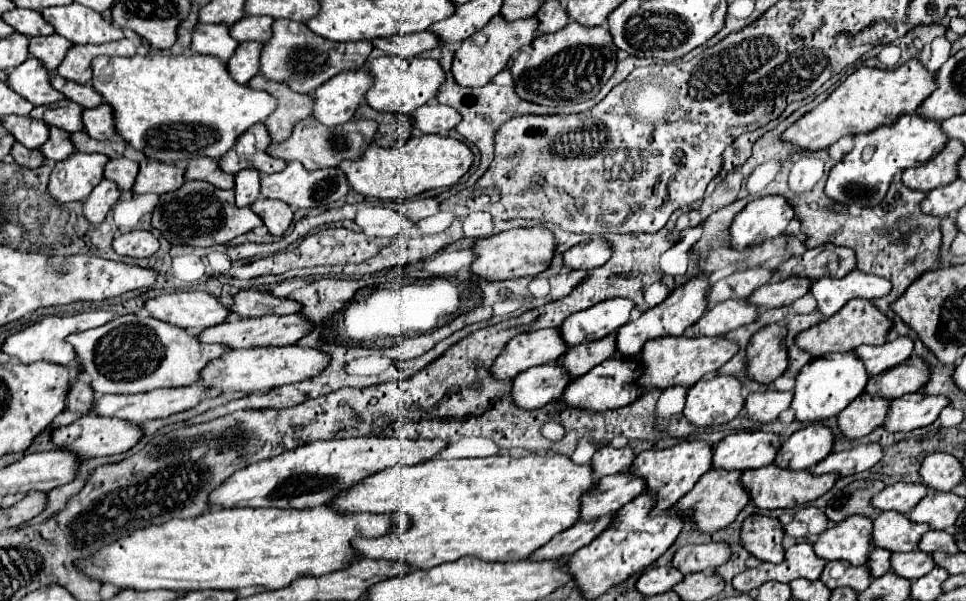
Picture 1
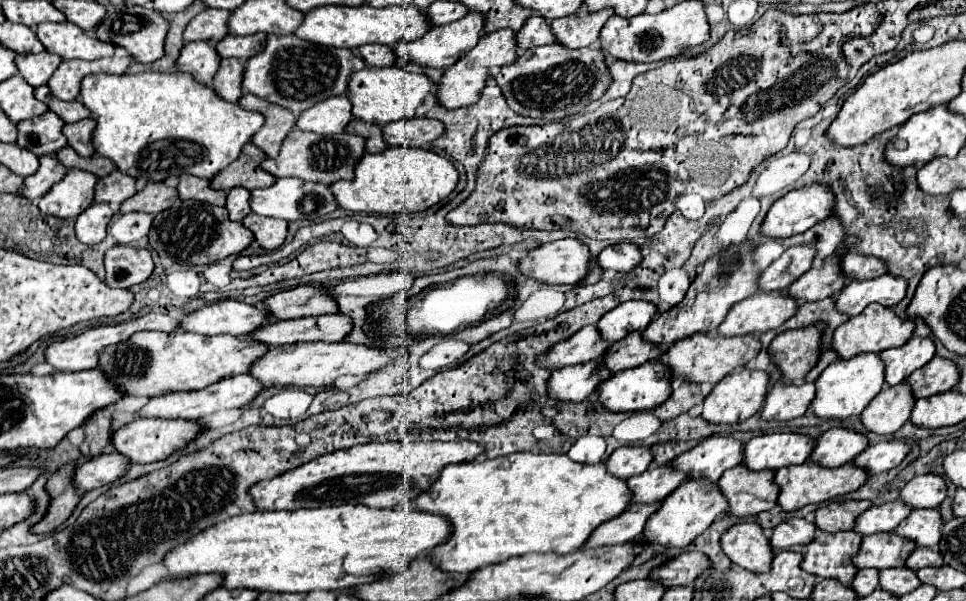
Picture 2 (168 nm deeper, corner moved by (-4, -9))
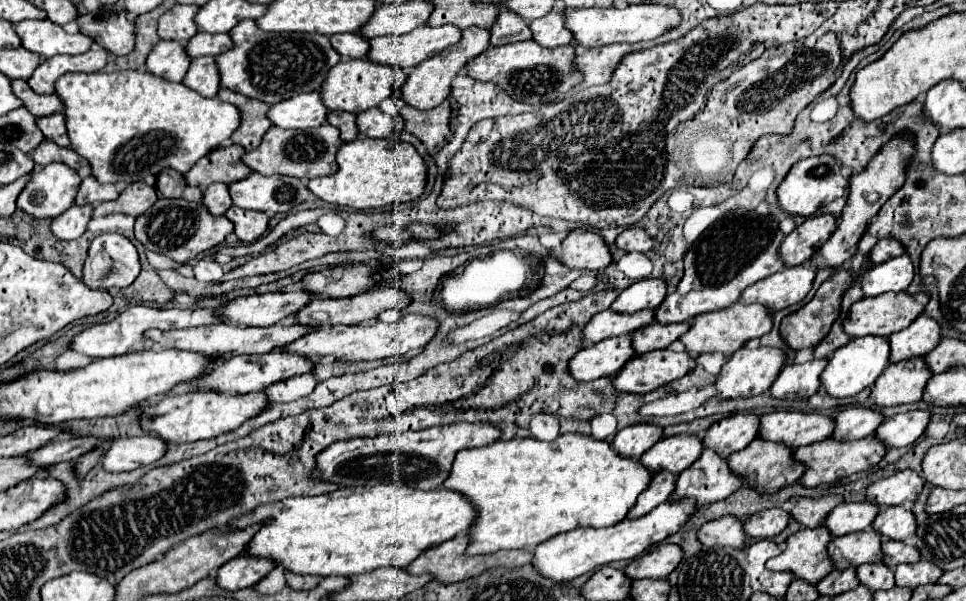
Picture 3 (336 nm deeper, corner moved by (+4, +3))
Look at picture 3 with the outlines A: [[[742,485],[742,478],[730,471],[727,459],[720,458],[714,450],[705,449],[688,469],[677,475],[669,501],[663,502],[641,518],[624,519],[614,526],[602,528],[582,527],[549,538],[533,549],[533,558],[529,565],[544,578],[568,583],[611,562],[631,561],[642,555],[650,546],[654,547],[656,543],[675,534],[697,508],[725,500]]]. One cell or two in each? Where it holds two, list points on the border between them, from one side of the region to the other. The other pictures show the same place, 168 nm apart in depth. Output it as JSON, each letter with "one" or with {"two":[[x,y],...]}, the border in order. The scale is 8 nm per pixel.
{"A":{"two":[[669,501],[690,498],[697,507]]}}

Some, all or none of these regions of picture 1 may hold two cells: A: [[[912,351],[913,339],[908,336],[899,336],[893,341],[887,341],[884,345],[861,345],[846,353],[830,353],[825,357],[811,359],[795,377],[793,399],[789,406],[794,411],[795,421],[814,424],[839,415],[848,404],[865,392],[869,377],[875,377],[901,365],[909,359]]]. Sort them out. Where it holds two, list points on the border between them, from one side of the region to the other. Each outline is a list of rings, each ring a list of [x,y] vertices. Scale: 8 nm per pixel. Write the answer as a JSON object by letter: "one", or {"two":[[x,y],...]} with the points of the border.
{"A":{"two":[[853,351],[862,364],[869,376]]}}

